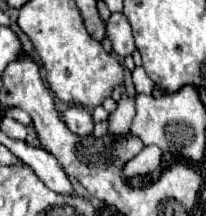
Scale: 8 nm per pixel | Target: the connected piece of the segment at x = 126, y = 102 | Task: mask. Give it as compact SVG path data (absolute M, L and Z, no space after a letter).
M123 95L117 103L117 109L113 113L109 113L109 135L127 135L129 133L129 127L131 127L131 121L133 121L133 115L135 115L135 103L133 103L135 97L131 95Z

